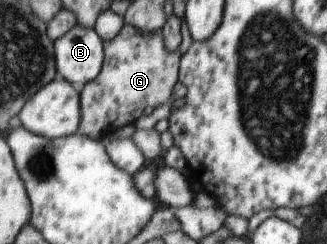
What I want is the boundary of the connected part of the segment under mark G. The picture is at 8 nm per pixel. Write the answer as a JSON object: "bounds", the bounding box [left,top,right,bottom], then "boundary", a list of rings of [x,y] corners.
{"bounds":[79,24,181,139],"boundary":[[[125,24],[121,32],[105,43],[105,65],[101,70],[100,76],[97,76],[93,82],[84,85],[79,89],[81,93],[81,124],[80,130],[94,139],[106,138],[111,133],[128,125],[129,122],[135,122],[143,114],[143,110],[155,108],[165,104],[171,98],[171,90],[177,82],[177,70],[180,70],[179,58],[181,54],[179,49],[175,52],[165,50],[164,39],[161,32],[155,34],[141,34],[141,30]]]}

